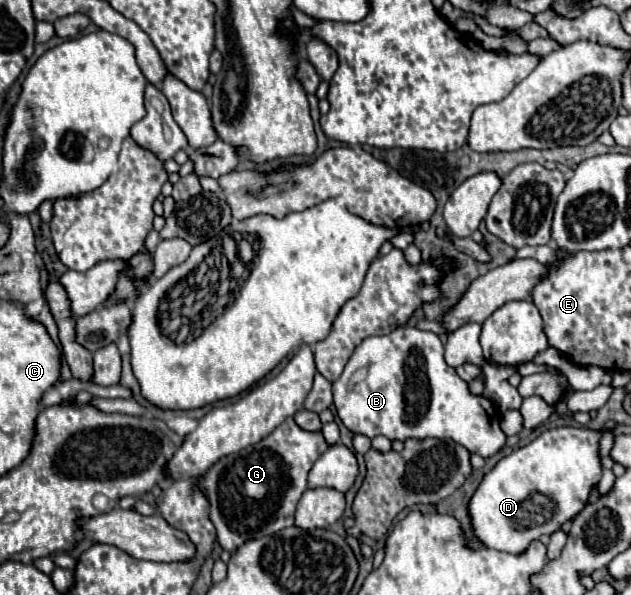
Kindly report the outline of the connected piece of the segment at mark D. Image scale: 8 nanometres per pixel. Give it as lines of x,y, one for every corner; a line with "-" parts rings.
604,424
600,430
560,426
554,430
542,432
528,446
522,446
522,448
514,450
510,456
504,456
482,478
480,486
476,488
476,492
468,504
474,532
482,540
482,544
488,548
494,548
494,550
518,554
534,538
540,538
542,534
558,532
568,520
572,520
576,514
580,514
584,510
584,506
588,504
592,488
596,488
602,480
600,438
602,438
604,430
608,430
608,424

